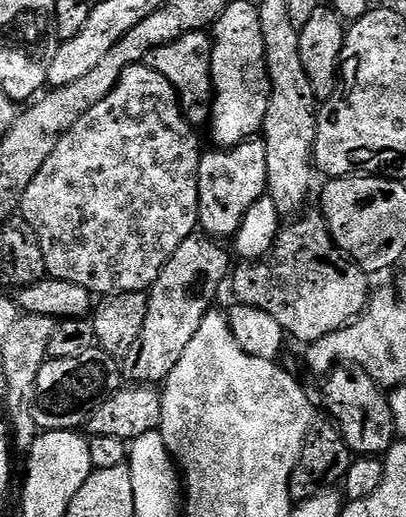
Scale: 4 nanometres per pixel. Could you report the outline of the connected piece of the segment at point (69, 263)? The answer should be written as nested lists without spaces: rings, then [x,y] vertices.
[[[150,65],[125,69],[125,73],[121,73],[121,81],[113,89],[113,93],[109,93],[109,97],[105,97],[105,101],[93,105],[93,109],[89,109],[89,113],[85,113],[81,117],[81,121],[77,121],[77,125],[73,125],[73,129],[69,129],[69,133],[65,133],[61,137],[61,141],[57,141],[57,149],[53,149],[53,153],[49,153],[49,161],[45,161],[45,165],[41,165],[41,173],[37,173],[37,177],[33,177],[33,185],[29,185],[29,189],[25,189],[21,218],[29,221],[29,225],[33,225],[33,233],[37,233],[41,253],[45,253],[48,276],[61,281],[73,281],[73,285],[81,285],[81,289],[91,292],[95,297],[120,295],[130,291],[146,292],[150,289],[157,281],[163,266],[169,261],[169,257],[173,257],[173,253],[177,253],[177,245],[181,245],[181,241],[196,234],[199,226],[201,150],[199,151],[199,139],[195,135],[198,135],[196,128],[192,127],[183,115],[179,95],[173,89],[171,82],[165,77],[161,77],[161,73],[154,71]]]

